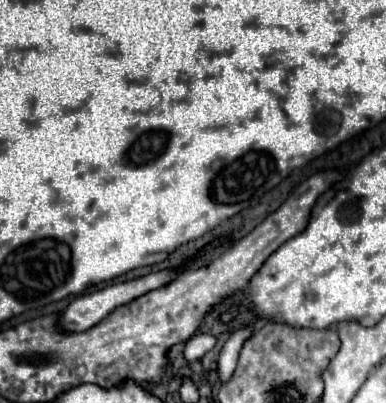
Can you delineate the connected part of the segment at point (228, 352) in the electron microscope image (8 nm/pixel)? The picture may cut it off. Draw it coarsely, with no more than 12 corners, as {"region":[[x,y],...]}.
{"region":[[251,326],[233,332],[217,362],[221,382],[237,366],[243,342],[251,338]]}

